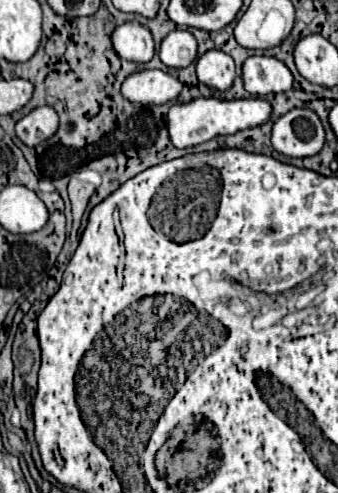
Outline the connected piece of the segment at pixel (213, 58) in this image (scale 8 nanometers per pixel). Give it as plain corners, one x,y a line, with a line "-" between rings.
207,51
197,59
197,77
203,85
223,93
235,81
235,63
223,51

